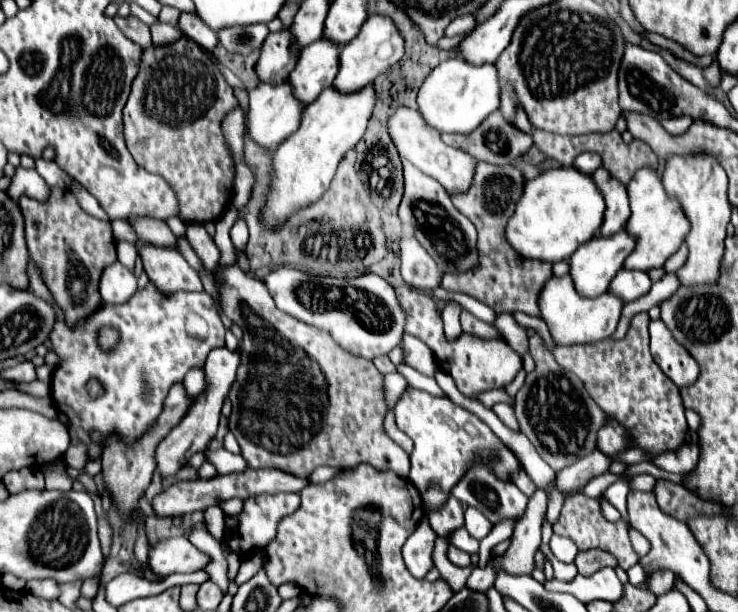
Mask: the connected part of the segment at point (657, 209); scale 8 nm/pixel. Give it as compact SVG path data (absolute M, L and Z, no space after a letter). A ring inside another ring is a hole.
M651 167L639 169L633 175L631 183L627 185L627 191L629 191L629 201L631 201L631 217L627 221L625 231L635 235L637 247L627 257L623 267L639 269L639 271L649 271L653 267L663 267L665 259L669 259L671 253L675 253L679 249L685 235L689 233L689 229L691 229L689 219L685 217L683 209L679 207L679 201L671 199L665 193L659 173L655 169L651 169Z

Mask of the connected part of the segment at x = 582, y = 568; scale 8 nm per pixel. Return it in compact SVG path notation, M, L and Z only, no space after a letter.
M591 549L591 551L583 551L577 553L575 557L575 567L579 569L581 575L593 575L595 571L599 571L601 567L605 567L605 559L609 557L607 551L599 551L599 549Z

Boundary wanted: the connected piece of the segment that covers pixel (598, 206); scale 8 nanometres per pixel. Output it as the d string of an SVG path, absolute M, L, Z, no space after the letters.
M575 167L547 169L539 177L525 183L515 215L507 223L507 241L523 257L549 263L563 261L569 259L579 245L599 233L603 211L603 193L595 187L591 175L579 173Z

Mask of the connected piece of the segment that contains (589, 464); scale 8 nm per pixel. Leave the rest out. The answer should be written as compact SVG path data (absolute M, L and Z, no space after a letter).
M595 449L591 455L559 471L553 479L553 487L563 495L573 495L581 487L585 487L593 477L599 477L601 473L605 473L609 465L611 465L611 459L603 455L599 449Z

